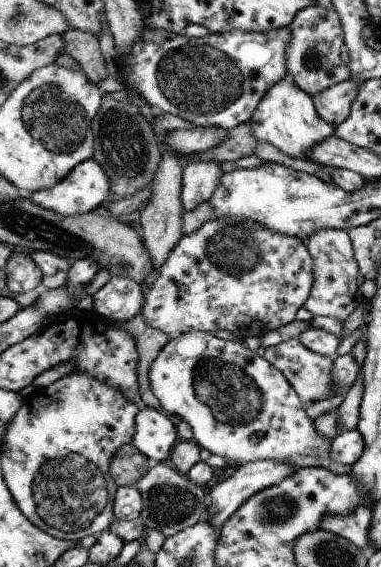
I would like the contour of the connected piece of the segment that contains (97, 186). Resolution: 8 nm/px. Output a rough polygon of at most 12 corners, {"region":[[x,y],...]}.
{"region":[[96,160],[81,162],[51,189],[26,193],[59,215],[100,209],[111,180]]}

